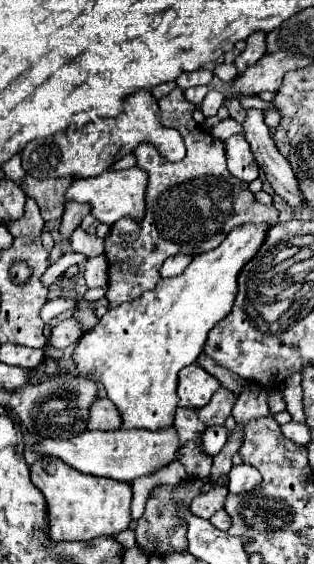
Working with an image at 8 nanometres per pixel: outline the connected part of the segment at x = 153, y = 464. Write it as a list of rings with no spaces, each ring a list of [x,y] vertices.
[[[175,427],[147,431],[147,429],[119,429],[119,431],[87,431],[71,439],[41,439],[35,447],[41,455],[55,455],[81,473],[109,477],[131,483],[143,475],[157,473],[173,461],[179,461],[179,435]]]

